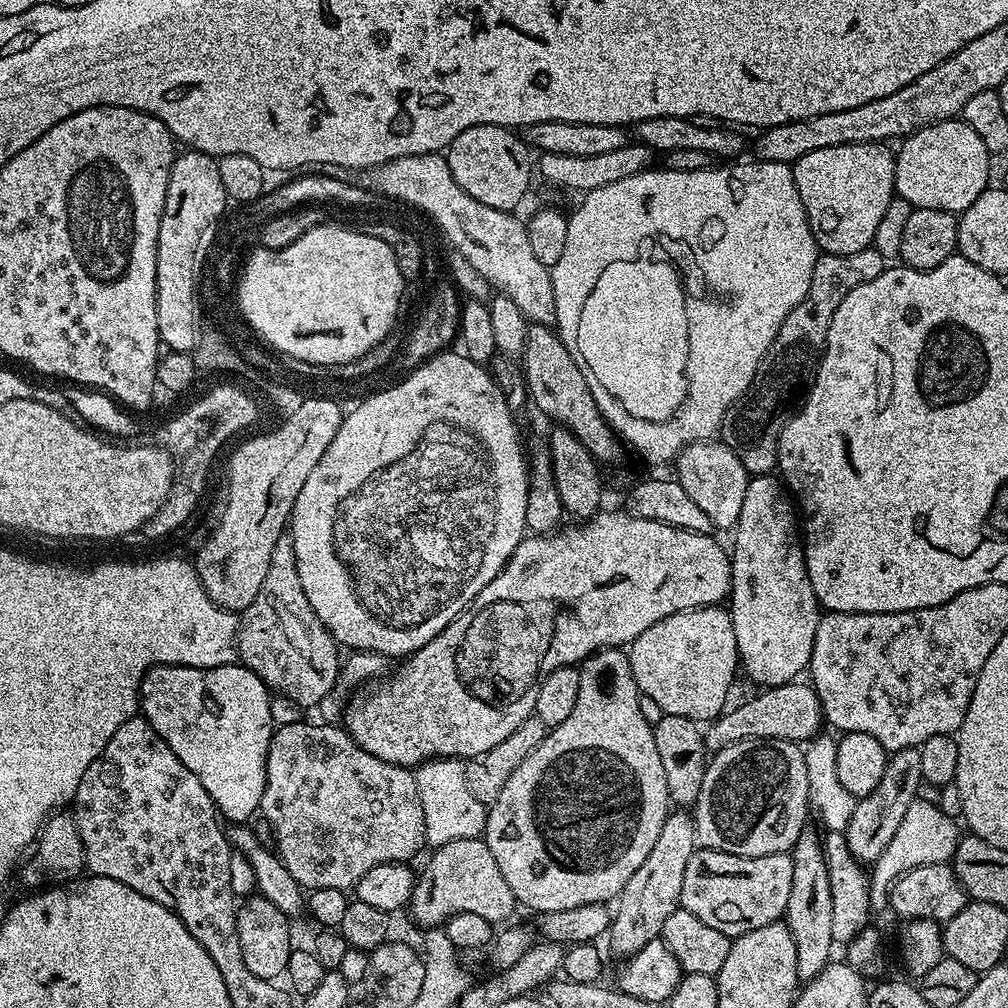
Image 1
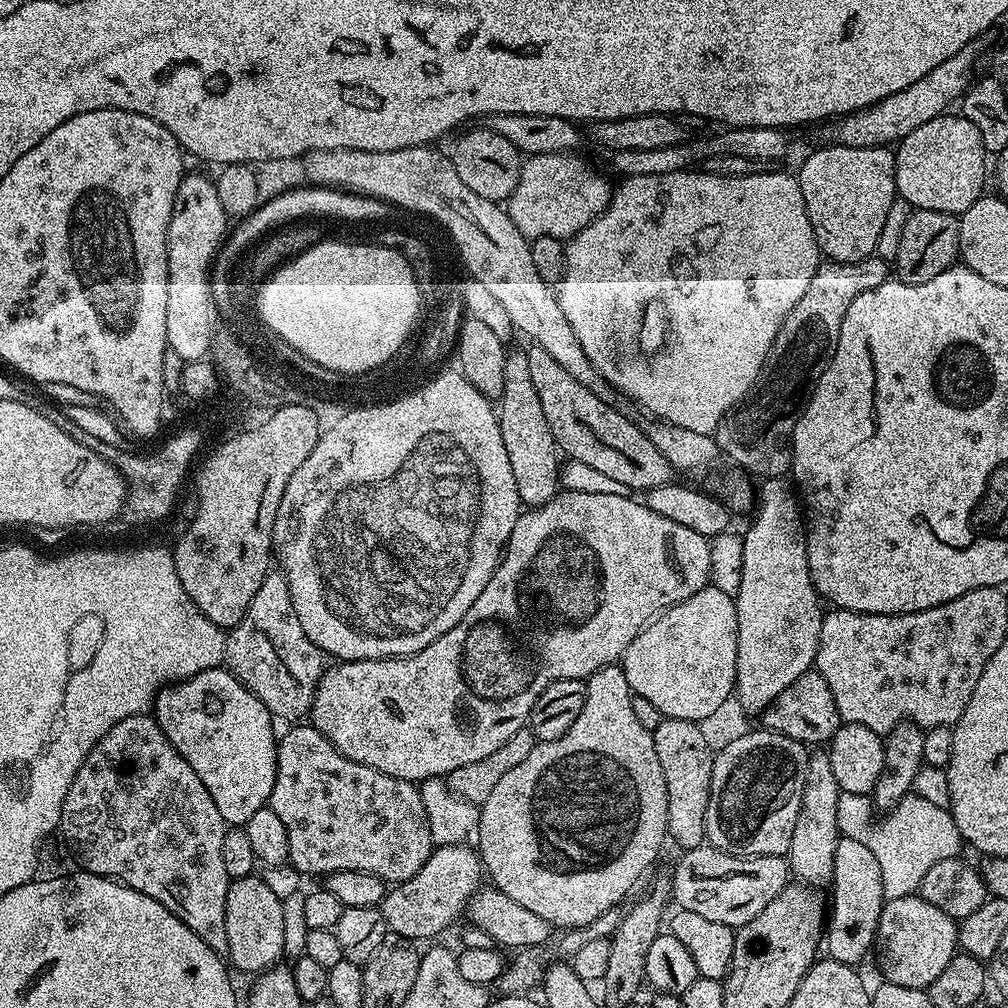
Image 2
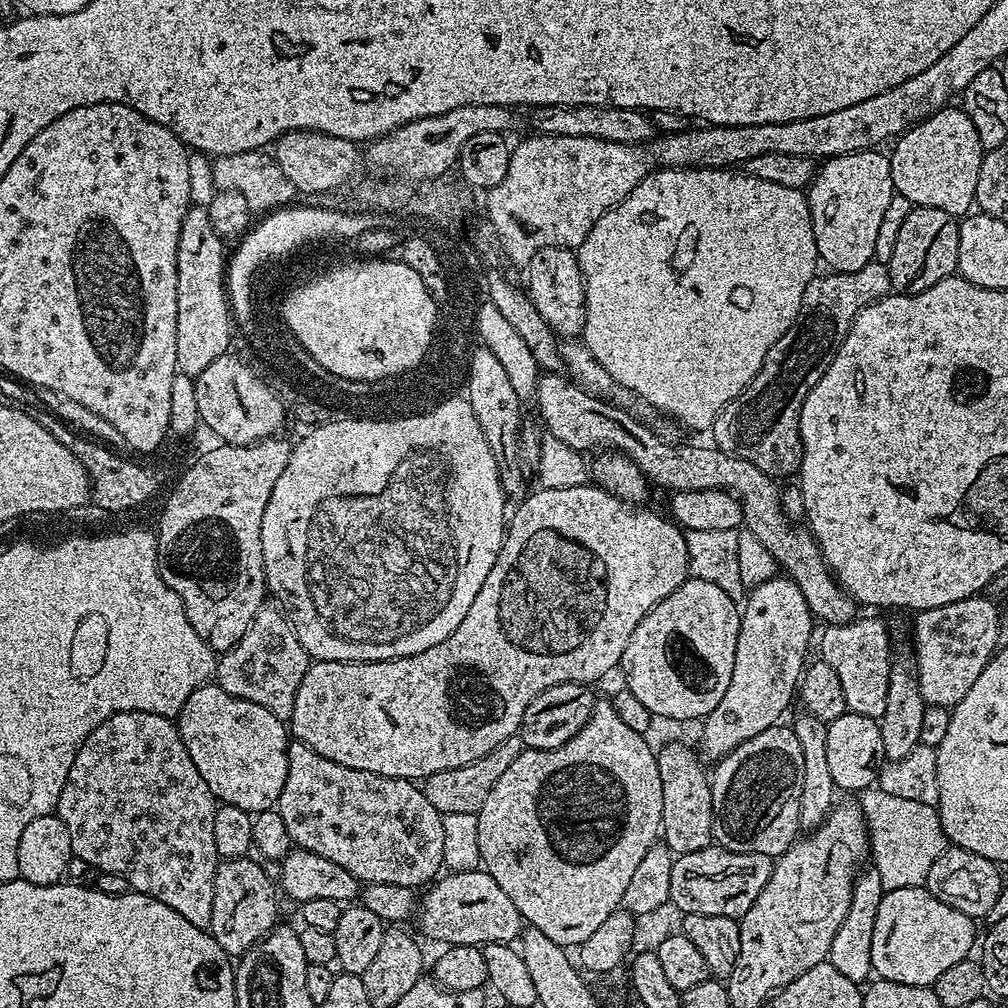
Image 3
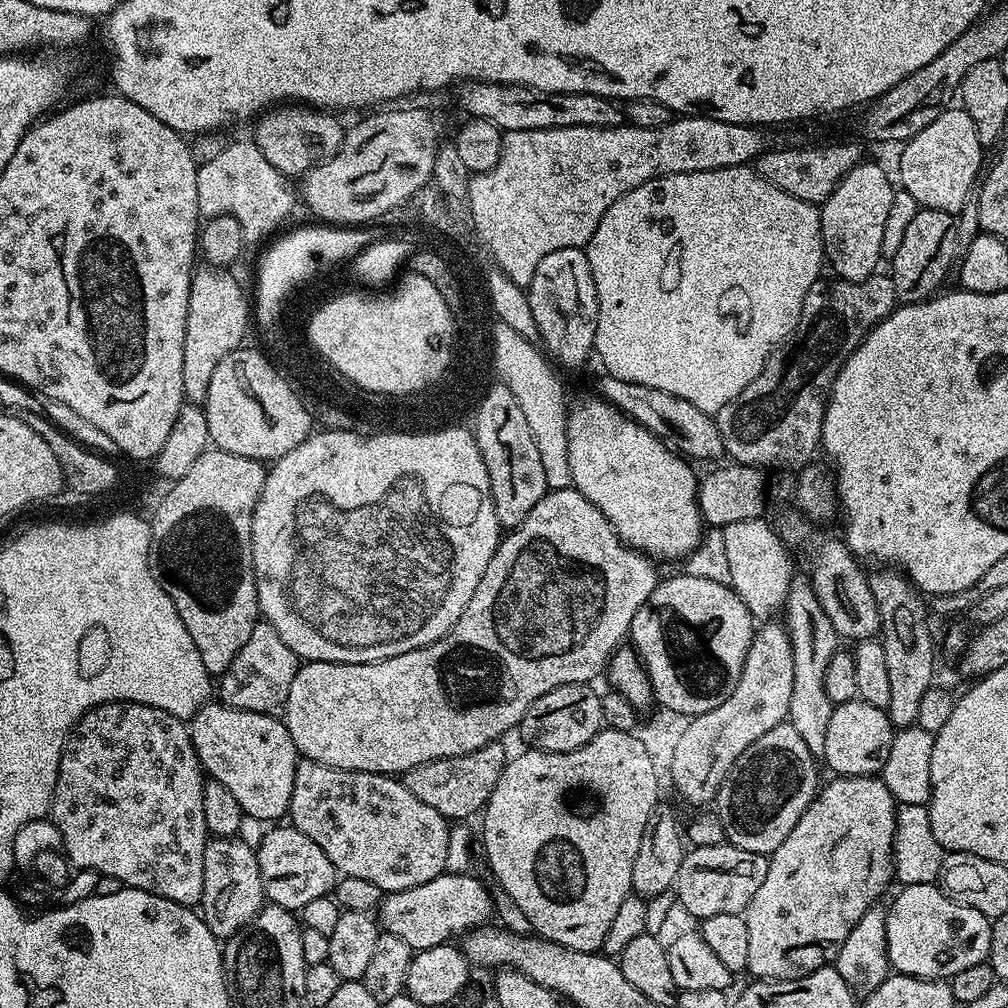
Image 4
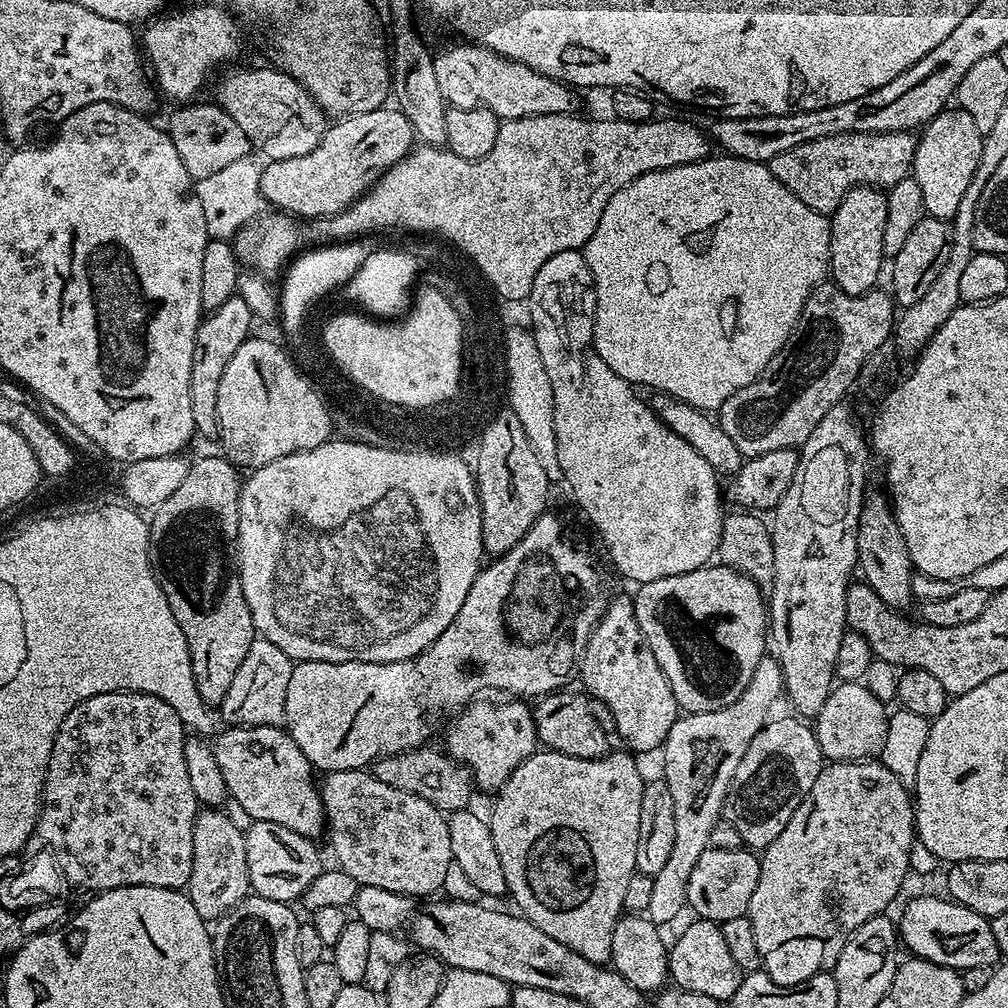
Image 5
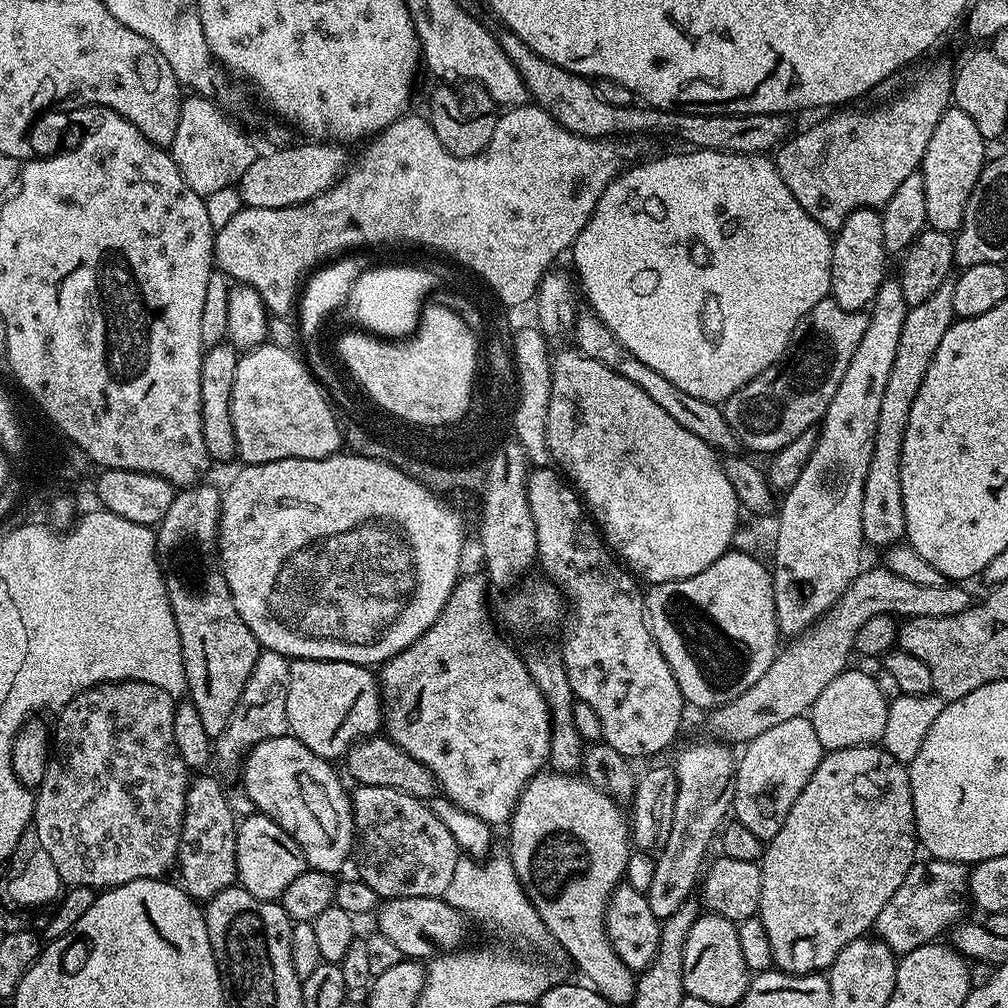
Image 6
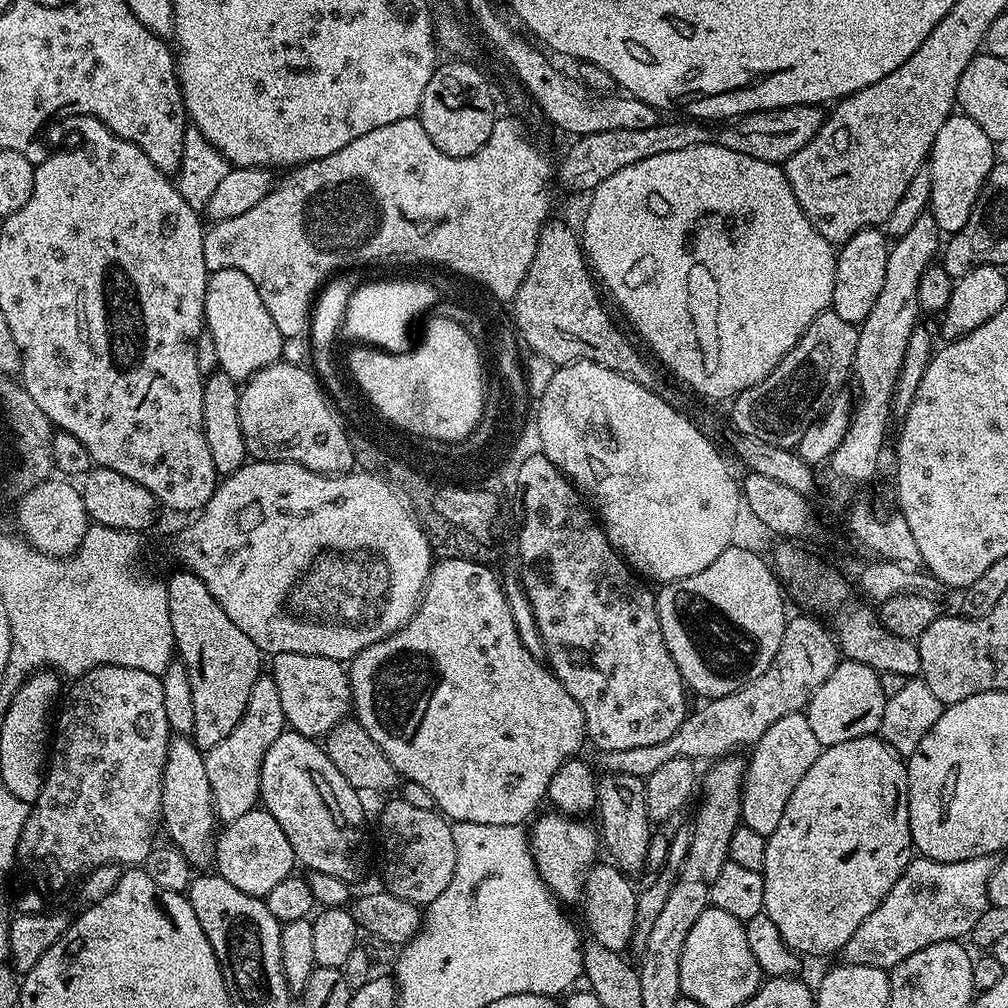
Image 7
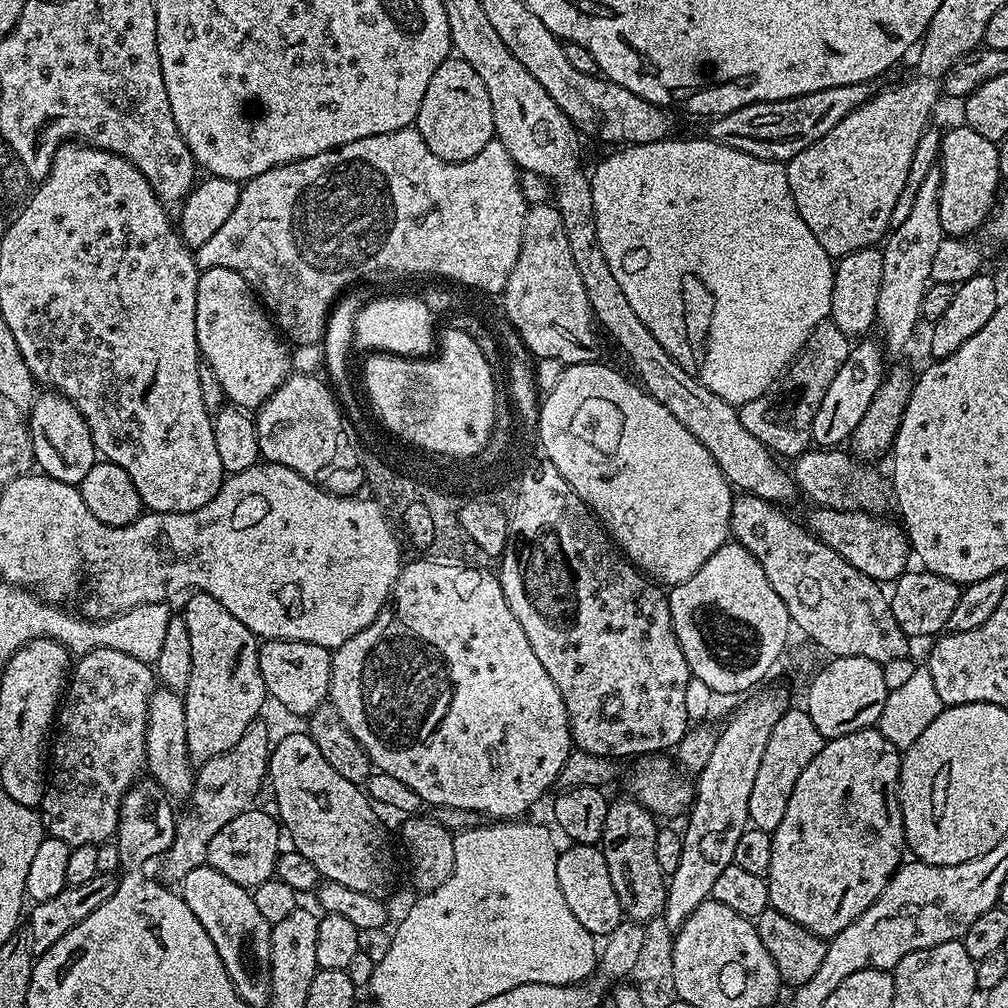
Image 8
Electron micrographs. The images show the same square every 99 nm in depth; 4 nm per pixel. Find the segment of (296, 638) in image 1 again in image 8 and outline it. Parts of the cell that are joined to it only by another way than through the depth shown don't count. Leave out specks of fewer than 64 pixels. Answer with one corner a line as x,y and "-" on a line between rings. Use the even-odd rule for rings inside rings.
257,722
250,725
246,730
246,734
242,734
242,738
238,738
238,742
230,750
203,761
195,769
192,781
192,795
187,797
186,800
188,809
177,815
176,833
170,842
170,846
162,856
165,876
163,876
163,879
165,881
173,882
172,880
176,880
175,882
182,882
186,878
186,874
190,874
190,870
205,867
208,851
210,850
210,838
214,838
214,834
218,834
218,830
222,830
222,826
226,826
226,822
230,822
230,818
238,818
238,814
247,812
249,808
257,803
256,795
260,792
260,783
263,785
268,775
269,755
268,728
263,722

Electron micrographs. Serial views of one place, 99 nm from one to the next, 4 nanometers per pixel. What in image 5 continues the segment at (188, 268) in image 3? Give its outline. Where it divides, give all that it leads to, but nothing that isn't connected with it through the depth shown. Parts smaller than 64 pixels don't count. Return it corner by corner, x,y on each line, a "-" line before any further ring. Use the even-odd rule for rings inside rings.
238,295
222,302
222,306
211,309
200,321
194,346
194,366
190,366
190,407
194,413
194,426
201,437
219,437
218,386
222,383
222,374
230,358
234,358
238,346
249,339
253,328
250,306
246,306
246,302
242,302

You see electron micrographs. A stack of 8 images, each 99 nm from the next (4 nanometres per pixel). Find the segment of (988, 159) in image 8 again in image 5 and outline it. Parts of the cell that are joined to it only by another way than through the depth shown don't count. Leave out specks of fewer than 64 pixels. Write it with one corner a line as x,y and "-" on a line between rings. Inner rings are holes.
958,106
945,108
924,125
916,141
910,174
922,189
922,202
927,215
951,221
966,195
966,186
970,186
970,178
974,178
974,170
978,170
983,141
983,135
978,126
974,126
970,114

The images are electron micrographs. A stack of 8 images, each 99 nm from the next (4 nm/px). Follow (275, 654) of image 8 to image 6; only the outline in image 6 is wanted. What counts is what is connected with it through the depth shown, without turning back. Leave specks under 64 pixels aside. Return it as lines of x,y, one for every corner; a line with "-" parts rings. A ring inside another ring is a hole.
292,660
291,663
289,663
288,669
290,670
290,682
286,690
286,718
288,719
288,730
291,735
295,736
298,742
302,742
302,746
314,750
314,754
318,754
321,758
329,762
336,762
339,756
340,759
347,757
349,748
351,748
356,741
369,736
375,736
381,731
382,705
380,702
380,685
371,667
362,664
342,662
341,660

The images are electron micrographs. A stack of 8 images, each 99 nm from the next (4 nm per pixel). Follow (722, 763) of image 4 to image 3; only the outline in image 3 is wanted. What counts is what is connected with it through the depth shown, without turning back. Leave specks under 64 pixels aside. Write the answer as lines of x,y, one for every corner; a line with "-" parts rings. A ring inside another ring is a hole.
776,574
771,580
762,582
747,593
740,614
738,650
734,654
734,674
730,678
730,686
726,686
722,702
718,702
718,706
714,706
711,714
702,721
704,733
700,736
699,751
704,756
706,754
712,762
718,762
742,742
754,738
754,734
762,734
762,730
770,730
781,723
780,715
787,710
788,703
794,700
800,677
804,675
806,661
809,659
808,643
814,640
812,624
814,617
806,606
806,598
802,598
802,590
798,590
796,583
787,575

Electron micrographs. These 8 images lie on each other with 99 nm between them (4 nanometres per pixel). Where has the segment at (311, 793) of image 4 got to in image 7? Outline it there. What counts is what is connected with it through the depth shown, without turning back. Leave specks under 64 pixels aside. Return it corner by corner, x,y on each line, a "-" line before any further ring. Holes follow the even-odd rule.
393,798
380,816
380,844
384,847
384,884
390,894
411,904
427,906
454,878
455,846
452,824
439,811
421,810

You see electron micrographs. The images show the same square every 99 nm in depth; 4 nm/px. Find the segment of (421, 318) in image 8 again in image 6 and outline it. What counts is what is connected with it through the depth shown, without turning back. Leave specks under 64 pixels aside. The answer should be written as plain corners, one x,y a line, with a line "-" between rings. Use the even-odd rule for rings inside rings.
401,266
377,267
369,267
358,278
358,282
354,282
354,286
348,295
346,313
348,312
349,318
356,323
353,325
359,326
365,333
377,338
407,338
416,331
420,322
420,313
426,307
426,301
430,295
425,289
428,288
431,276
424,275
424,272
404,270

